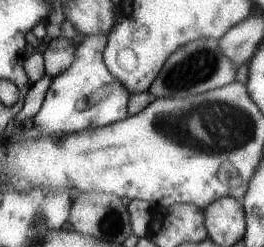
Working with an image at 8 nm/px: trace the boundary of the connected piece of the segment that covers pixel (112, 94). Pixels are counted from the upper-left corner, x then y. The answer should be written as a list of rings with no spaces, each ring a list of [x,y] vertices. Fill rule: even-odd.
[[[87,35],[78,45],[72,66],[52,80],[42,107],[34,116],[34,126],[50,135],[80,132],[101,127],[128,116],[128,102],[132,94],[108,68],[105,50],[109,35]]]

